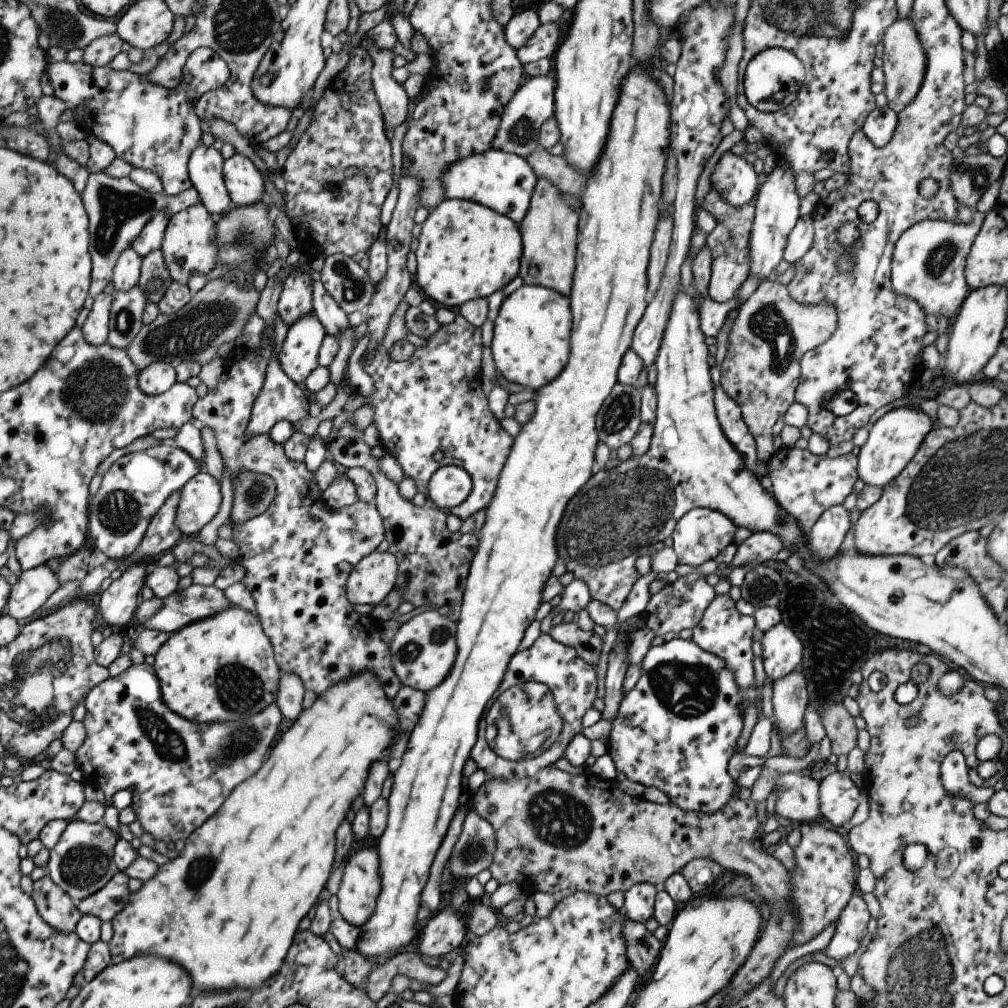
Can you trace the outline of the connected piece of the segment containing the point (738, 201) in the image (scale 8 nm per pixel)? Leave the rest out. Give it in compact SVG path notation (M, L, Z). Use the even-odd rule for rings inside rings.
M729 150L720 156L711 173L711 190L718 191L728 204L738 208L754 202L761 178L753 165Z

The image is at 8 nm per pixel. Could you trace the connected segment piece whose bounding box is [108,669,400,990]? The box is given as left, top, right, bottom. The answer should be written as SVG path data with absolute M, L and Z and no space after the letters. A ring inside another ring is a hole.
M364 669L352 678L345 678L336 684L329 686L323 694L318 695L309 708L303 708L295 718L276 746L271 748L270 756L262 763L258 772L241 782L231 793L222 806L206 819L190 836L185 839L185 848L180 853L174 853L171 862L160 865L155 878L147 880L142 888L129 896L127 905L111 920L114 936L109 941L112 964L118 964L121 960L137 957L138 955L158 955L168 960L176 960L176 964L184 966L188 974L192 976L194 986L200 990L224 990L224 988L256 988L264 980L268 980L272 974L278 972L285 961L288 949L294 942L294 934L298 930L300 920L308 914L308 910L318 903L325 890L332 863L334 862L334 850L336 850L336 828L346 818L346 812L350 810L352 802L362 794L368 778L370 767L375 762L386 760L390 762L391 748L394 746L399 732L399 716L392 704L392 700L384 692L378 675L370 669Z

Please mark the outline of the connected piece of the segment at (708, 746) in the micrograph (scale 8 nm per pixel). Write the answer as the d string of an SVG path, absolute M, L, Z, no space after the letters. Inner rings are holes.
M679 636L674 637L670 641L663 641L659 646L651 646L649 651L645 654L640 664L641 677L638 679L636 686L629 690L623 699L617 715L613 721L611 733L609 734L608 754L615 762L617 770L622 772L623 777L627 777L632 782L638 782L644 786L655 786L659 788L668 796L672 804L675 804L680 810L702 813L705 815L714 814L719 811L727 802L730 802L736 790L739 790L738 798L746 800L754 796L754 791L746 787L740 787L735 783L736 780L730 777L728 773L728 761L735 754L736 741L740 738L742 732L743 721L743 696L739 692L739 686L736 684L734 671L727 669L726 663L723 658L715 654L702 650L693 640L686 640Z

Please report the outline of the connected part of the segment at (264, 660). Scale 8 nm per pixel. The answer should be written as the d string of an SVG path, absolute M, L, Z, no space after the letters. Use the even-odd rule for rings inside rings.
M236 605L171 633L153 665L166 706L199 723L240 722L276 702L281 672L259 617Z

